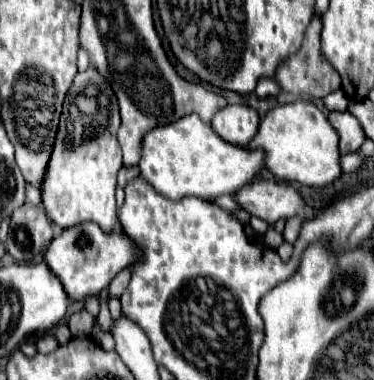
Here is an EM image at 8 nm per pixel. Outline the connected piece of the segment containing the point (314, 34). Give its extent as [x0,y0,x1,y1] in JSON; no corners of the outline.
[275,17,341,97]

